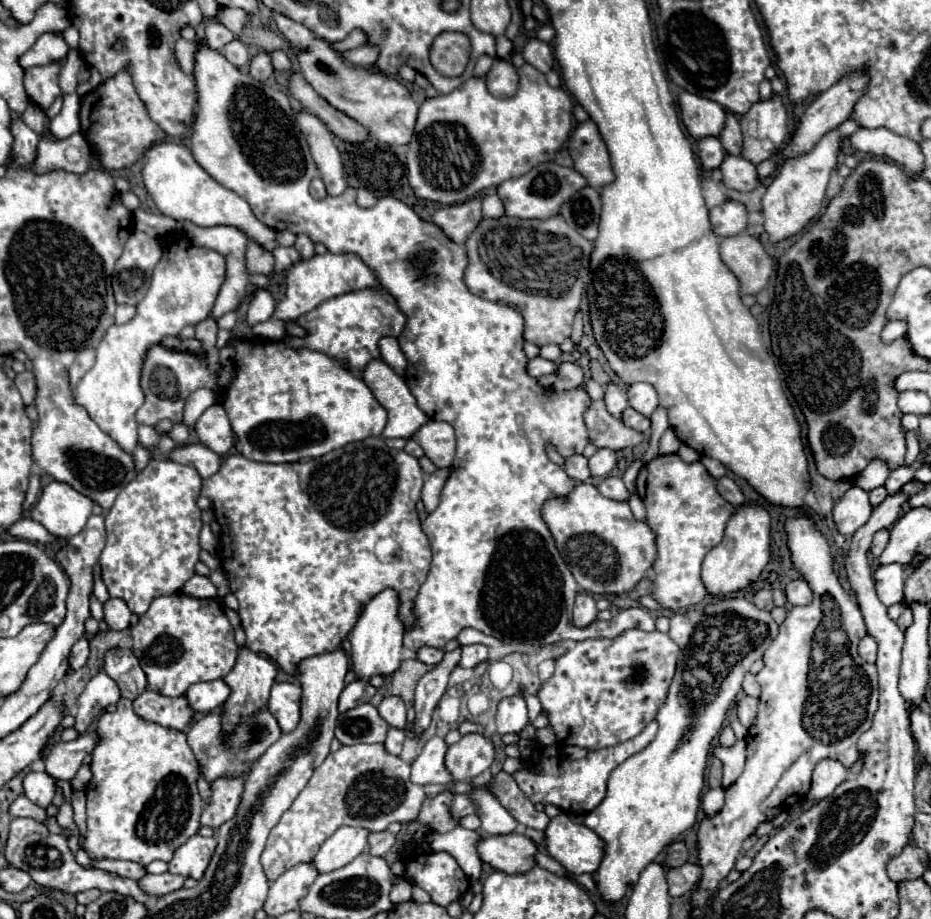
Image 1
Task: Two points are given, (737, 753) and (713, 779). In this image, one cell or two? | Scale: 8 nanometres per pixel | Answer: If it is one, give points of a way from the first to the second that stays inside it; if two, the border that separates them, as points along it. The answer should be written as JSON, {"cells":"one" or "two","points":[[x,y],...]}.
{"cells":"two","points":[[713,756],[719,758],[723,764],[723,776],[721,779],[721,787]]}

